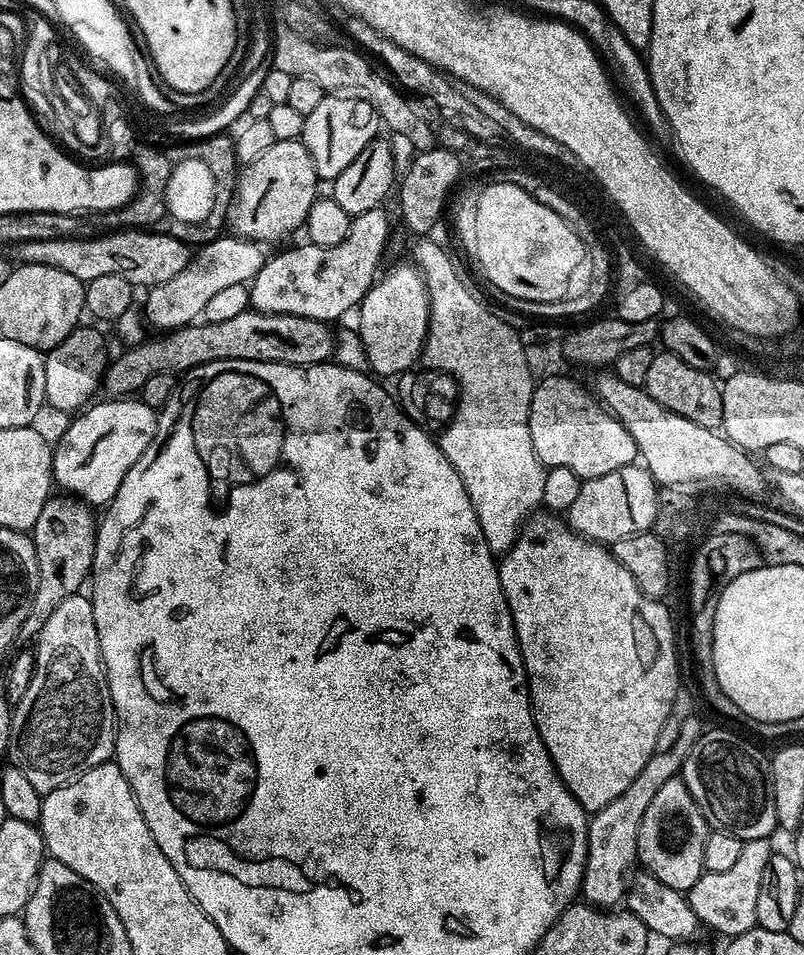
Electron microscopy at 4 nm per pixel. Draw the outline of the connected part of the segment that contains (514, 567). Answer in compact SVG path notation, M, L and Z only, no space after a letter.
M533 514L524 521L520 536L509 552L503 553L499 561L500 581L508 608L512 611L512 625L516 627L516 641L520 644L520 653L524 659L524 673L528 675L528 697L532 699L532 717L538 734L550 754L552 764L560 780L572 792L572 797L584 807L585 813L597 812L602 806L614 802L634 778L638 770L656 752L658 730L662 722L673 715L672 703L676 700L676 691L680 688L680 668L676 665L676 640L672 637L672 616L668 608L659 599L648 596L634 582L634 578L614 557L605 545L594 540L586 540L572 531L567 523L556 514Z

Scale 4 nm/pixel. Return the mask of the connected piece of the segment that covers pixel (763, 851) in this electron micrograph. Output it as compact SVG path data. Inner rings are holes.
M771 839L745 840L742 854L732 869L722 874L705 872L698 878L698 882L694 882L686 895L688 904L700 919L701 925L708 927L709 924L714 931L721 932L724 938L731 938L757 927L758 886L762 886L762 870L766 870L766 862L770 862L774 851L772 843Z

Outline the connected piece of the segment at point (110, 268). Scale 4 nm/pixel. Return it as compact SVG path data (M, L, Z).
M119 230L107 234L81 234L70 238L50 238L50 242L22 242L15 245L15 259L20 264L54 266L66 274L85 282L106 274L116 274L133 286L141 284L144 290L162 282L170 282L182 266L188 264L189 245L179 235L167 236L158 230Z

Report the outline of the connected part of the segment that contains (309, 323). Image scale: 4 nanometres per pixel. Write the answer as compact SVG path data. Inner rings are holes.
M249 310L230 318L226 322L197 322L187 324L184 328L173 328L156 337L145 338L138 344L125 347L120 357L113 359L107 365L102 377L102 388L112 398L128 398L139 393L144 384L154 374L187 374L193 368L218 362L219 360L257 360L258 362L270 362L271 364L298 364L307 366L309 364L323 364L331 361L334 356L334 332L325 321L314 318L302 318L294 314L266 314Z

